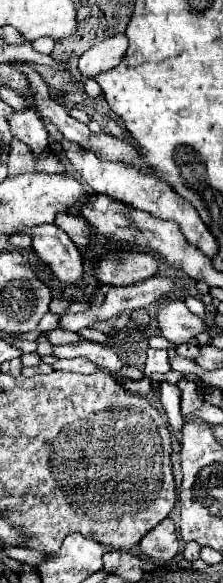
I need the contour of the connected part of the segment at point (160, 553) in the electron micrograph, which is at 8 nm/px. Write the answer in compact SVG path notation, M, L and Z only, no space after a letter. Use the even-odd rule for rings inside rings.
M171 519L161 521L139 541L139 553L149 559L169 561L179 553L179 533Z

